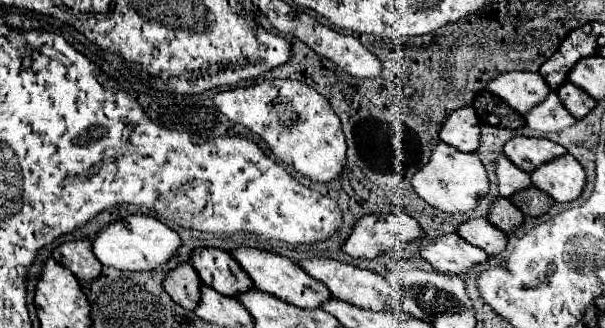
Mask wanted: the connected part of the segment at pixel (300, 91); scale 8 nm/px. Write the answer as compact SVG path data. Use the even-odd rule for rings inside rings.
M272 79L218 93L214 103L230 121L240 123L252 133L260 135L270 151L296 173L316 183L330 183L342 173L348 147L340 119L332 111L330 103L312 87L300 81Z

